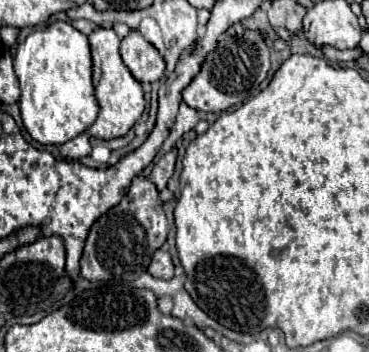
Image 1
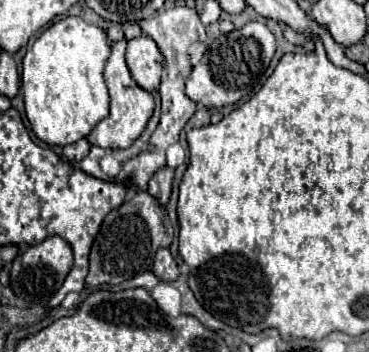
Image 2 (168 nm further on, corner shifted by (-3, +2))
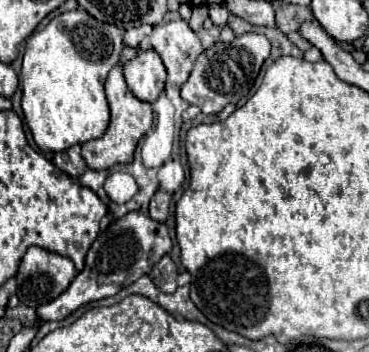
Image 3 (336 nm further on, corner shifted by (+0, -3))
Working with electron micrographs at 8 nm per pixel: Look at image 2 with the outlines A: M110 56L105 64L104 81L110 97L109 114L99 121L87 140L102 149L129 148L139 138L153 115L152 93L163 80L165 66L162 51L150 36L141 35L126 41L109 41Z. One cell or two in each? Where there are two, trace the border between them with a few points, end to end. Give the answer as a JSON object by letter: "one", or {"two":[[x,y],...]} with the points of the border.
{"A":{"two":[[127,41],[125,46],[125,62],[130,75],[151,93]]}}

